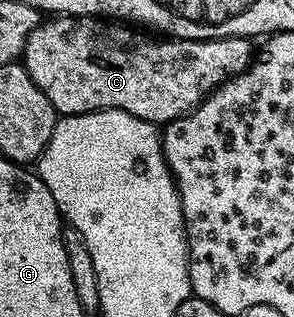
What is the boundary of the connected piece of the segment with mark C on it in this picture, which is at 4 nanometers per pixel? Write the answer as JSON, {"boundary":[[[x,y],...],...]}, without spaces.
{"boundary":[[[53,16],[42,21],[41,25],[35,28],[35,32],[31,32],[31,36],[27,36],[23,64],[27,68],[31,80],[35,80],[35,84],[39,84],[39,92],[43,92],[43,96],[47,96],[47,100],[51,100],[51,104],[57,109],[58,115],[90,114],[96,110],[122,110],[131,116],[139,116],[139,120],[164,124],[174,122],[175,119],[181,118],[184,114],[194,110],[222,82],[226,82],[227,79],[234,78],[235,75],[242,74],[244,70],[247,70],[249,63],[255,57],[255,46],[252,46],[254,43],[247,38],[172,38],[169,36],[154,36],[149,32],[141,35],[140,32],[142,33],[140,29],[134,28],[132,25],[118,24],[113,20],[104,22],[93,16]]]}

